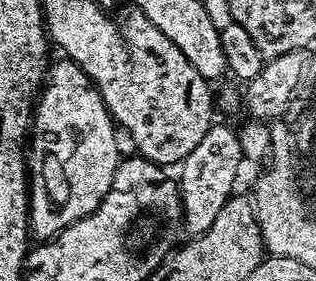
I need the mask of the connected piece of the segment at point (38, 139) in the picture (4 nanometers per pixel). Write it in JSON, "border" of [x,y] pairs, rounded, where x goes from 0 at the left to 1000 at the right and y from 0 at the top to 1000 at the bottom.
{"border":[[[193,203],[184,224],[158,221],[149,238],[149,263],[136,281],[139,306],[127,313],[123,335],[111,356],[111,377],[98,413],[98,505],[85,523],[85,651],[98,669],[98,822],[108,840],[117,836],[130,851],[152,854],[155,808],[190,811],[196,804],[193,779],[203,786],[241,786],[266,779],[275,765],[291,765],[294,747],[332,712],[332,694],[358,669],[358,633],[370,612],[377,555],[364,516],[364,441],[345,416],[345,395],[332,384],[332,363],[320,356],[320,335],[307,327],[307,313],[285,299],[275,270],[263,260],[263,246],[250,246],[212,203]]]}

